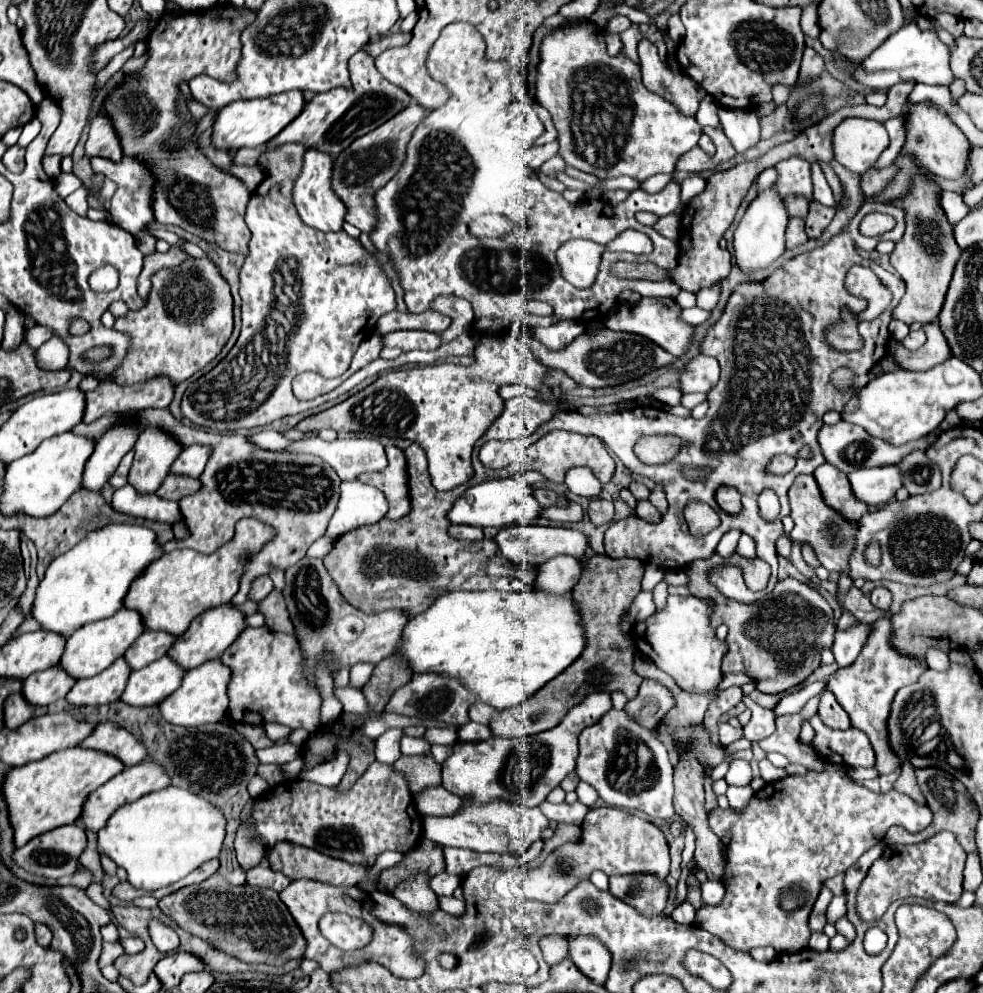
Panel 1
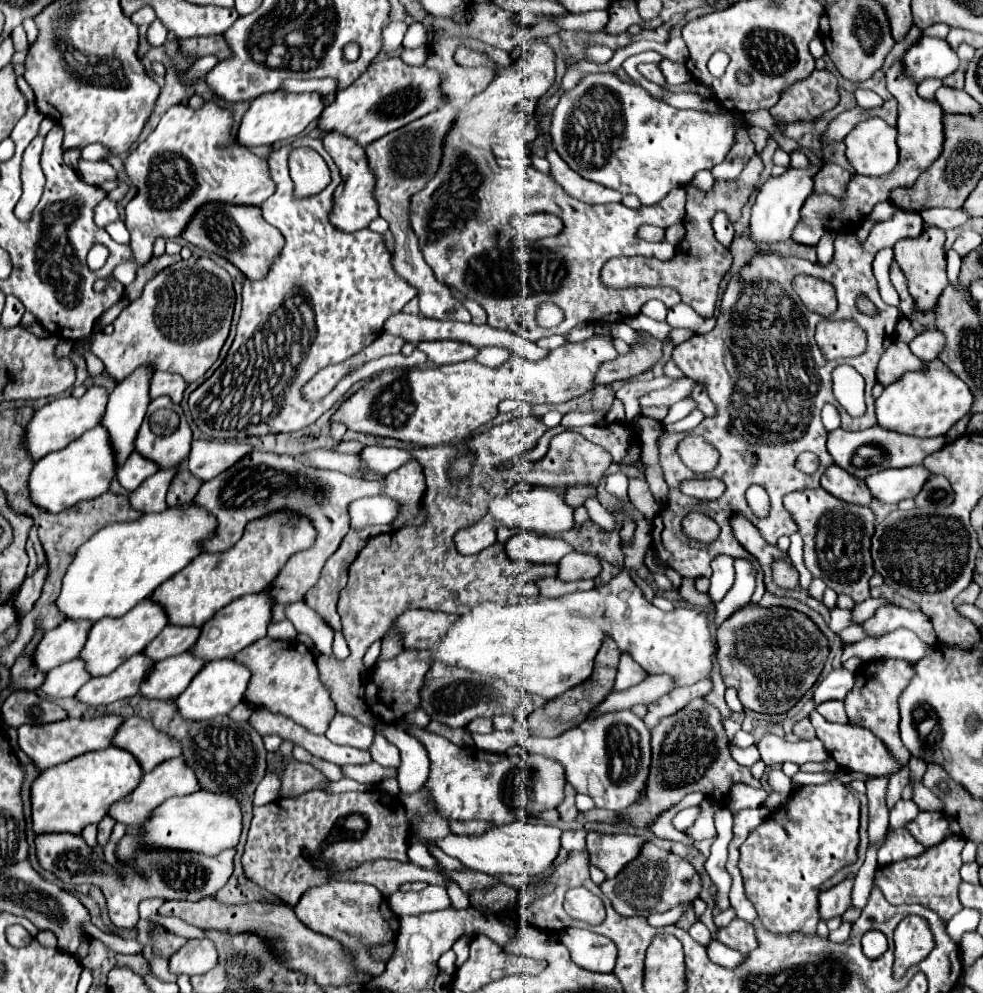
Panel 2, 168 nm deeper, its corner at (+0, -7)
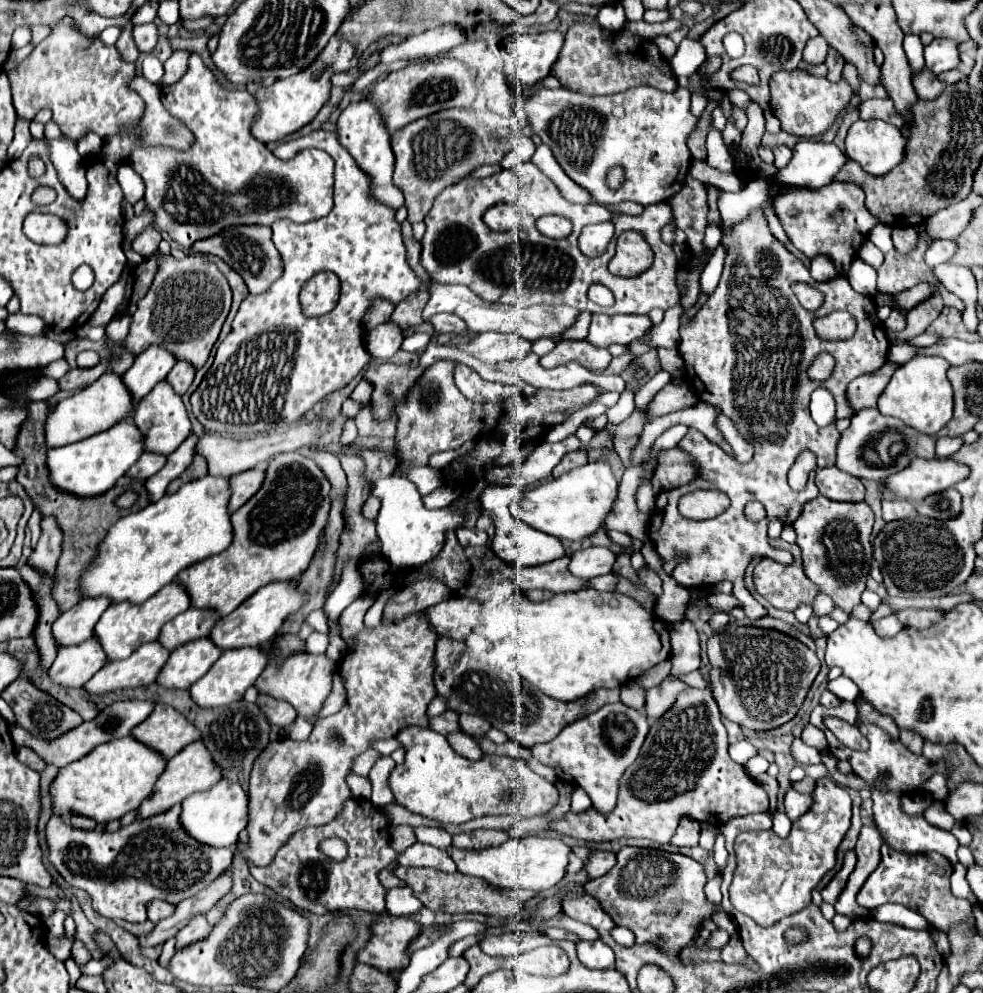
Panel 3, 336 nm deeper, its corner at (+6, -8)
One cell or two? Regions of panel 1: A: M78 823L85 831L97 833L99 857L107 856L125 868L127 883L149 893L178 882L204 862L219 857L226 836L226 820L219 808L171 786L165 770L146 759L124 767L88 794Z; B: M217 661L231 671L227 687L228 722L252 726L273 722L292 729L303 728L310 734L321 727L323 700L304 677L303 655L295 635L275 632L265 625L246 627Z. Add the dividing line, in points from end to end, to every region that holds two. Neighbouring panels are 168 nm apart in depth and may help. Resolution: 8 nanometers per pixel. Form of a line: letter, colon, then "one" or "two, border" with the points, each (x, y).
A: two, border (170, 786), (155, 789), (120, 805), (96, 832)
B: one

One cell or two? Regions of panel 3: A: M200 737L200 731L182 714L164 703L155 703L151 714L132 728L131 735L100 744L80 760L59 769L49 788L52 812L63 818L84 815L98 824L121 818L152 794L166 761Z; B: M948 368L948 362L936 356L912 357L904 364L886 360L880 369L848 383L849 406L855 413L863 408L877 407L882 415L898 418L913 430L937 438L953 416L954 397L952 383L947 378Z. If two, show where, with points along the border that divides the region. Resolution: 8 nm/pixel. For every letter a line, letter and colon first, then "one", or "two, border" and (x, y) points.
A: two, border (131, 734), (143, 745), (147, 745), (154, 751), (157, 751), (167, 760)
B: two, border (901, 364), (893, 372), (890, 380), (879, 394), (876, 401), (877, 406)

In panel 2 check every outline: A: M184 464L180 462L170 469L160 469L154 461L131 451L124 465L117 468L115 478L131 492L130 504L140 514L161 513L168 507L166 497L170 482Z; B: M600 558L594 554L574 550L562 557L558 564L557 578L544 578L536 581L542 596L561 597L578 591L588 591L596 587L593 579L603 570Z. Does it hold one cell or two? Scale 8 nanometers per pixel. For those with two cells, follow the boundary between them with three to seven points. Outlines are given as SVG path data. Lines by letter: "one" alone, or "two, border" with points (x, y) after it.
A: two, border (160, 469), (148, 476), (131, 492)
B: two, border (557, 578), (567, 581), (578, 579), (592, 580)

